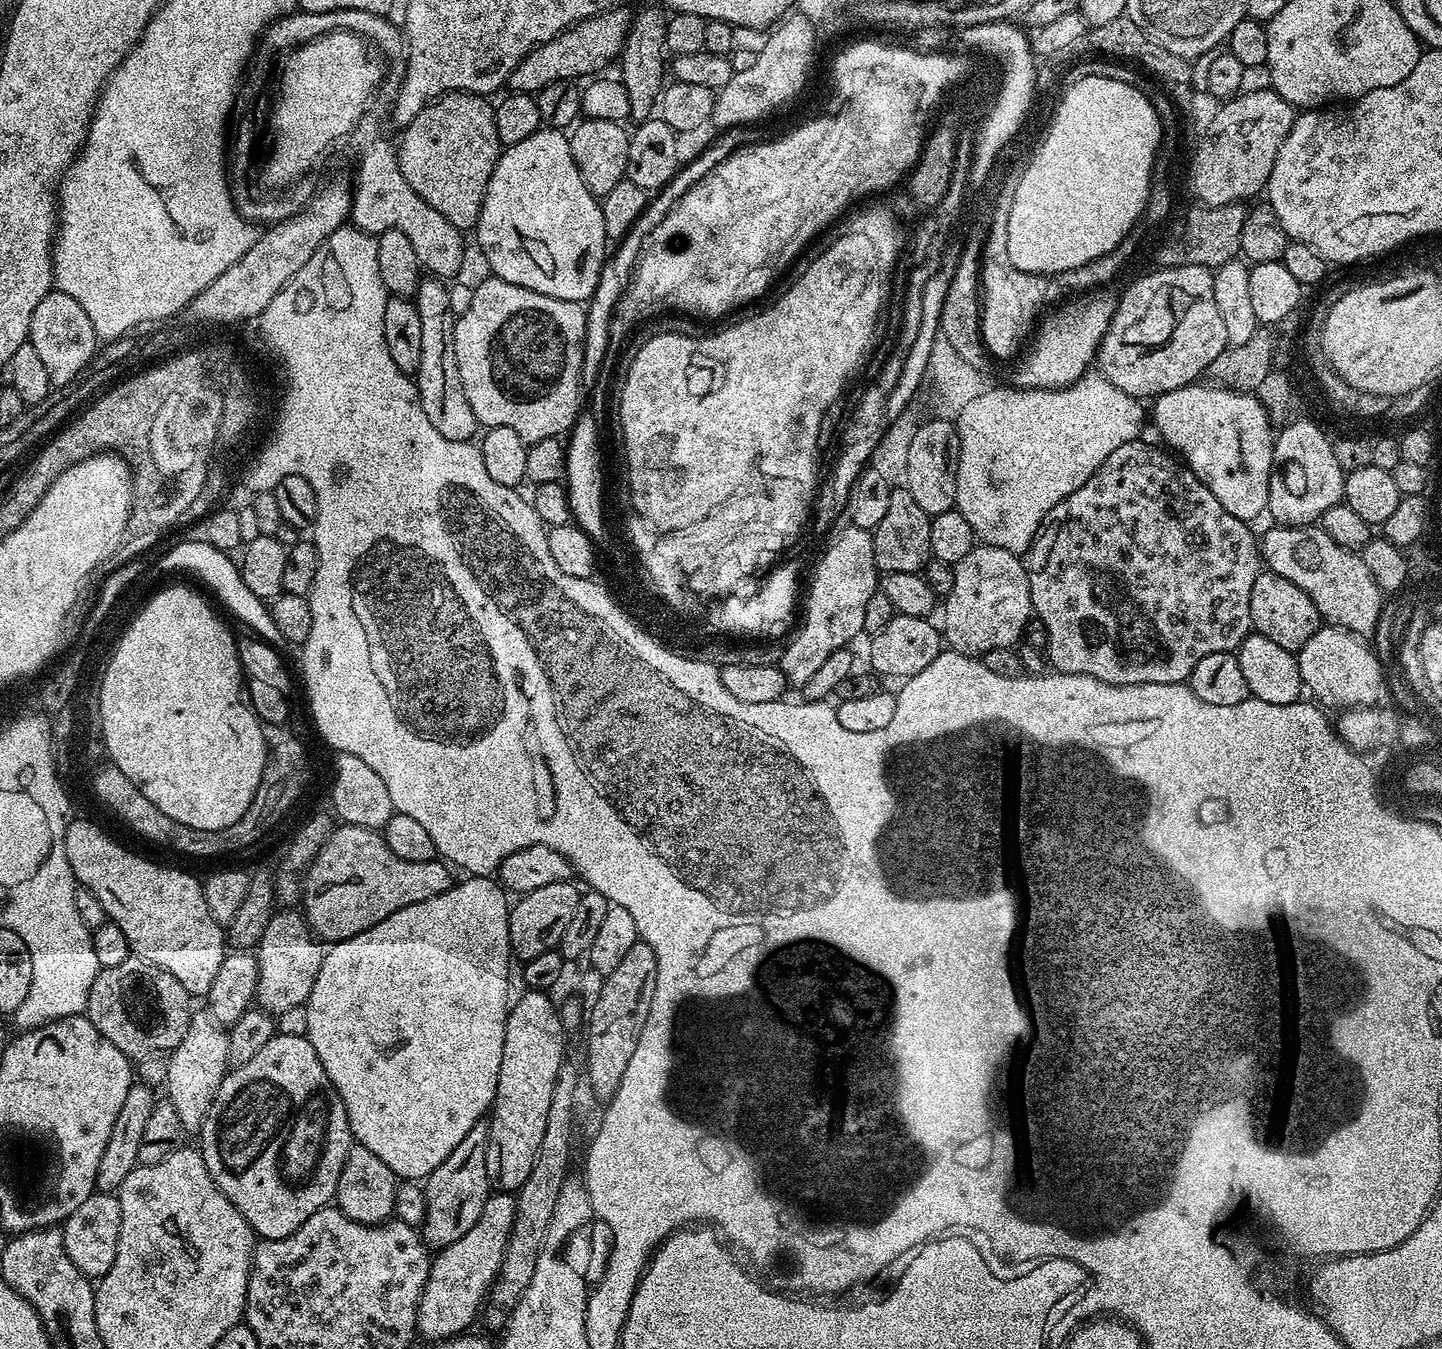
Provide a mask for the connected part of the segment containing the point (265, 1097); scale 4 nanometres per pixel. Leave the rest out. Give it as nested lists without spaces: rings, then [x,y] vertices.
[[[275,1035],[242,1066],[232,1068],[228,1075],[224,1077],[222,1086],[218,1086],[218,1094],[210,1106],[210,1114],[206,1114],[206,1122],[198,1133],[198,1151],[204,1158],[206,1170],[210,1170],[210,1178],[230,1198],[230,1202],[246,1218],[246,1222],[252,1227],[253,1233],[257,1237],[265,1240],[277,1240],[286,1238],[286,1234],[294,1234],[318,1210],[329,1207],[333,1203],[336,1187],[338,1186],[338,1174],[342,1174],[342,1166],[346,1162],[346,1154],[351,1150],[354,1143],[348,1115],[344,1109],[344,1103],[339,1094],[336,1093],[335,1086],[330,1082],[326,1070],[322,1070],[322,1062],[318,1062],[318,1054],[314,1054],[314,1046],[310,1046],[307,1036],[282,1036]]]

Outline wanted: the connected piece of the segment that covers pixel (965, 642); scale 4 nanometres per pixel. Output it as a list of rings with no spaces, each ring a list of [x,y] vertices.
[[[977,543],[954,565],[954,586],[943,601],[942,612],[943,608],[942,640],[953,652],[982,658],[990,650],[1019,645],[1024,627],[1034,616],[1024,560],[1010,550]]]

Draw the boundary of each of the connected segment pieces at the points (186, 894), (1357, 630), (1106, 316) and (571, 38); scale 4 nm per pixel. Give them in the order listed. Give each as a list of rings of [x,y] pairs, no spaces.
[[[69,819],[64,841],[72,873],[102,902],[109,921],[126,934],[132,955],[174,974],[189,996],[207,997],[226,955],[226,932],[206,906],[203,883],[180,868],[155,864],[123,848],[92,820]]]
[[[1277,526],[1262,537],[1259,546],[1267,571],[1290,578],[1294,586],[1302,586],[1302,590],[1310,594],[1310,602],[1318,606],[1318,614],[1325,625],[1345,628],[1361,638],[1375,634],[1385,597],[1360,554],[1338,546],[1338,542],[1319,526]]]
[[[1098,288],[1071,299],[1046,321],[1039,323],[1029,346],[1008,367],[1007,380],[1013,387],[1030,389],[1064,388],[1091,367],[1113,314],[1117,295],[1110,288]]]
[[[627,7],[609,8],[606,12],[600,12],[585,20],[579,20],[573,24],[567,32],[560,32],[553,40],[530,50],[522,62],[510,74],[507,87],[512,92],[526,92],[535,94],[550,86],[550,82],[559,80],[579,81],[579,76],[592,78],[600,72],[608,63],[615,61],[621,50],[624,49],[624,39],[628,33],[628,25],[632,22],[633,13],[627,12]]]

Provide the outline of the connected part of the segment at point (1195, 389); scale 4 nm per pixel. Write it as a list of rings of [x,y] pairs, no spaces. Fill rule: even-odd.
[[[1216,382],[1204,383],[1187,384],[1155,397],[1153,404],[1156,405],[1150,408],[1151,423],[1152,420],[1156,423],[1161,438],[1165,440],[1163,443],[1204,483],[1206,490],[1222,502],[1225,510],[1230,510],[1230,514],[1239,520],[1252,520],[1254,514],[1262,514],[1268,506],[1274,443],[1274,427],[1268,421],[1271,420],[1270,414],[1255,395],[1237,392],[1235,388],[1225,388]]]

